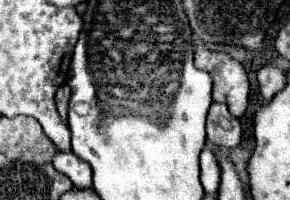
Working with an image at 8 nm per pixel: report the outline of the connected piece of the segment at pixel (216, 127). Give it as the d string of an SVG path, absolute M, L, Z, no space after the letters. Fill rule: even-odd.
M213 102L207 116L207 138L209 142L225 148L233 148L241 140L241 124L233 118L225 104Z

